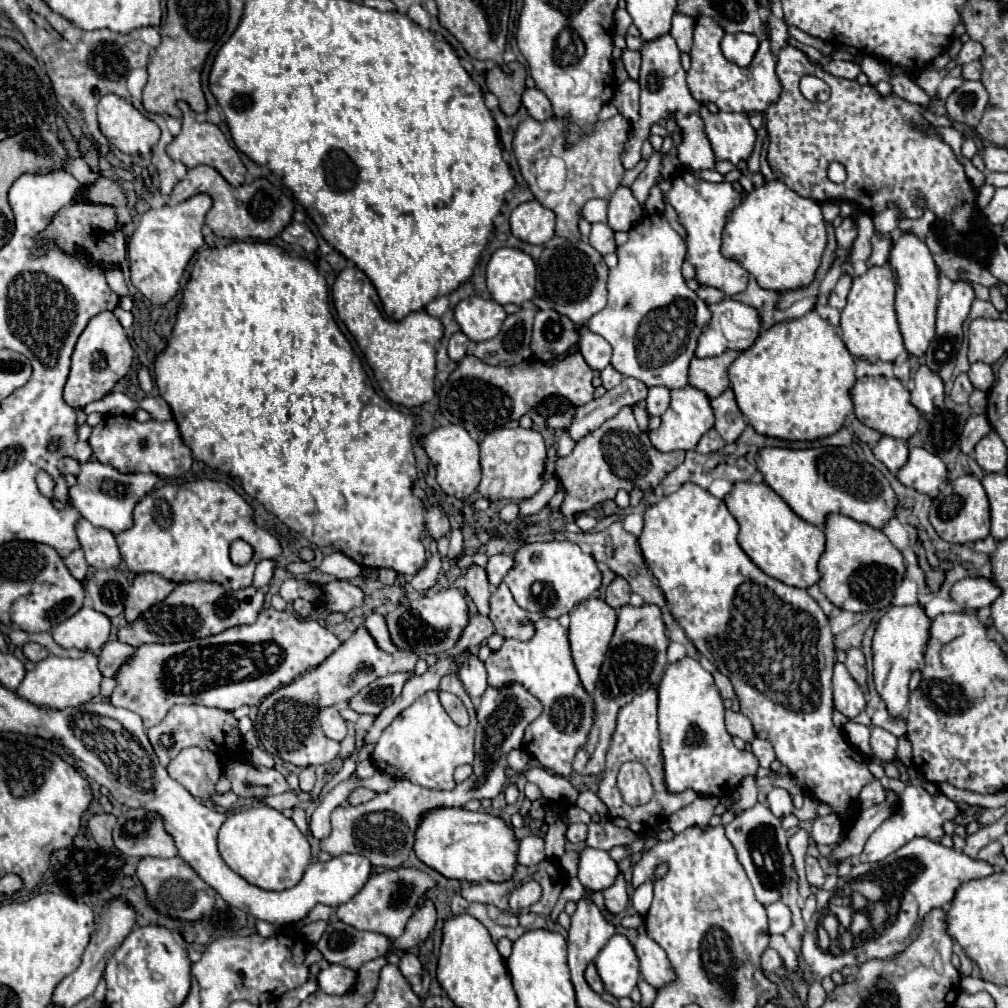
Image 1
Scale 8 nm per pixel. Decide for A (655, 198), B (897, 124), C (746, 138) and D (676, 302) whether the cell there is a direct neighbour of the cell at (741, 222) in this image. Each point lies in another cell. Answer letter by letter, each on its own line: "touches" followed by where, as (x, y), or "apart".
A: apart
B: touches (796, 191)
C: apart
D: apart

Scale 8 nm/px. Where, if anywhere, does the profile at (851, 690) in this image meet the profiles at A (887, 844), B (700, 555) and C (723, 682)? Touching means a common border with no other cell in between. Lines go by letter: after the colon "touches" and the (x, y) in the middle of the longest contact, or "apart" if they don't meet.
A: apart
B: touches (831, 685)
C: apart

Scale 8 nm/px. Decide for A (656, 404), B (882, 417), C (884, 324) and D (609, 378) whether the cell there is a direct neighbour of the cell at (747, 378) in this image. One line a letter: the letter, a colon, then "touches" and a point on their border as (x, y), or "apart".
A: apart
B: touches (850, 396)
C: touches (846, 346)
D: apart

